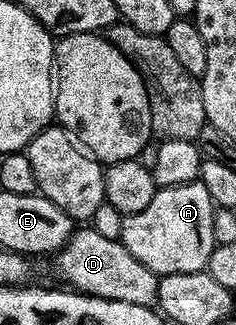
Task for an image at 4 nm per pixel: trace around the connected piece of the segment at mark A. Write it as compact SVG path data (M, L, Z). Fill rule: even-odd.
M200 181L160 188L155 197L151 197L151 205L147 205L147 209L139 209L139 213L124 216L121 244L128 249L131 257L135 257L135 261L143 261L143 265L147 265L147 269L151 269L159 277L171 273L204 271L205 262L211 257L215 246L211 233L214 210L211 193L207 193Z

